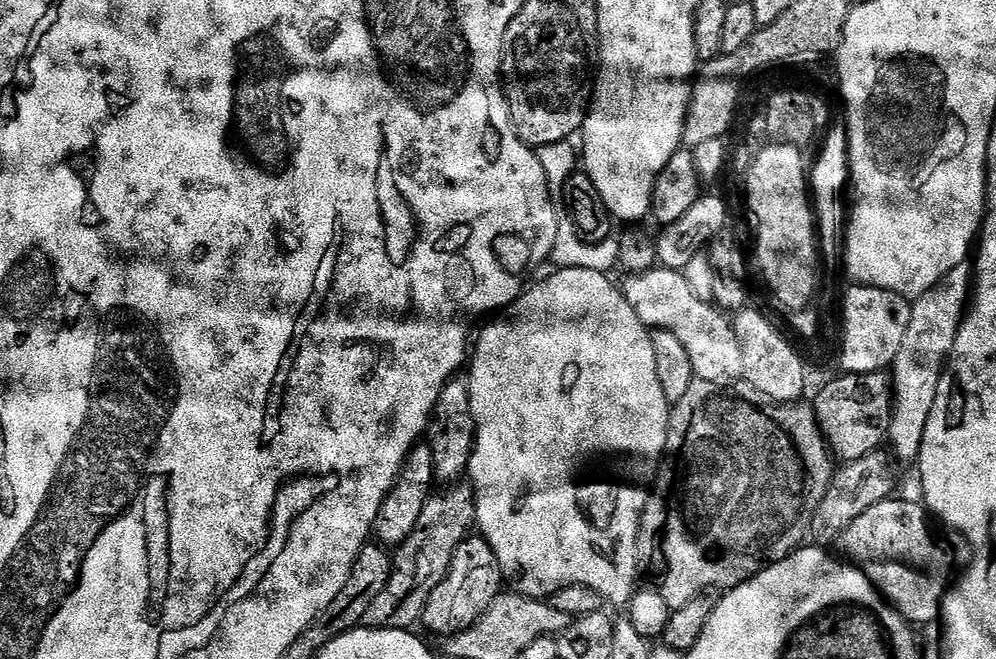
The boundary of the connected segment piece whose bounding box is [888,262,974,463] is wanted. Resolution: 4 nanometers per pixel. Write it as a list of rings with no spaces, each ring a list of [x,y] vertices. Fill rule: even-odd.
[[[969,263],[959,264],[952,271],[948,271],[938,282],[926,292],[917,297],[911,305],[906,334],[903,336],[902,347],[896,355],[892,367],[893,377],[893,414],[891,428],[888,431],[888,442],[893,452],[904,462],[912,463],[919,457],[922,438],[925,437],[926,422],[933,412],[934,399],[937,398],[938,382],[947,367],[947,361],[952,355],[957,332],[966,315],[974,284],[974,272]]]

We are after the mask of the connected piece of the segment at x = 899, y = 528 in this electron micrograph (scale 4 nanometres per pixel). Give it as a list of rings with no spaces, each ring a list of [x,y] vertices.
[[[889,498],[878,502],[878,506],[870,506],[866,514],[858,514],[858,518],[850,522],[848,529],[842,533],[845,552],[843,555],[866,573],[877,592],[900,613],[903,619],[916,626],[928,624],[931,620],[939,621],[944,607],[944,598],[950,588],[948,560],[944,557],[942,549],[928,544],[928,524],[924,521],[925,509],[912,500],[896,499]]]

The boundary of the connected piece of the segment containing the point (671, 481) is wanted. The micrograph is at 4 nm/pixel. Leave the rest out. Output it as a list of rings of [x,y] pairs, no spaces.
[[[693,379],[692,385],[690,386],[690,390],[686,390],[686,395],[683,396],[676,404],[671,405],[670,408],[670,420],[674,425],[675,431],[669,435],[668,438],[668,447],[666,449],[666,455],[662,461],[662,467],[657,471],[654,477],[654,488],[656,484],[656,493],[653,491],[651,495],[648,497],[648,504],[644,507],[642,513],[642,532],[646,537],[652,536],[652,540],[643,541],[642,548],[644,548],[648,552],[652,552],[648,556],[648,560],[652,564],[660,563],[664,564],[664,573],[660,576],[660,585],[658,585],[658,591],[661,595],[664,596],[665,600],[668,602],[670,608],[672,610],[680,609],[682,607],[686,607],[688,603],[691,602],[692,599],[696,599],[699,596],[703,596],[705,594],[711,593],[713,590],[711,588],[720,588],[719,590],[731,590],[733,588],[737,588],[740,584],[745,584],[747,580],[750,578],[754,578],[759,574],[759,572],[763,572],[765,568],[769,568],[771,564],[777,564],[778,561],[786,559],[786,557],[792,555],[793,552],[796,551],[798,545],[801,543],[800,538],[809,531],[810,525],[812,523],[812,513],[816,511],[817,506],[822,502],[822,498],[828,492],[828,483],[832,481],[832,473],[834,471],[834,456],[828,447],[828,441],[824,439],[824,433],[820,431],[820,423],[816,421],[816,409],[813,407],[811,403],[808,404],[796,404],[792,408],[792,429],[789,432],[783,432],[782,429],[779,428],[778,425],[775,424],[774,421],[771,420],[770,417],[767,416],[766,413],[763,412],[760,408],[755,408],[752,404],[747,404],[744,400],[735,400],[732,396],[727,396],[724,393],[725,389],[721,387],[719,384],[711,384],[710,382],[706,382],[705,380]]]

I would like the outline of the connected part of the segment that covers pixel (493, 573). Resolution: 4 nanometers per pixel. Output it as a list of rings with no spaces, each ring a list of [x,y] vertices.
[[[470,534],[458,545],[452,555],[452,562],[444,581],[437,586],[430,598],[424,601],[424,624],[440,638],[452,636],[455,632],[464,632],[478,622],[482,614],[486,614],[489,606],[502,595],[500,588],[506,584],[506,577],[500,569],[500,559],[488,545],[487,540],[479,534]]]

